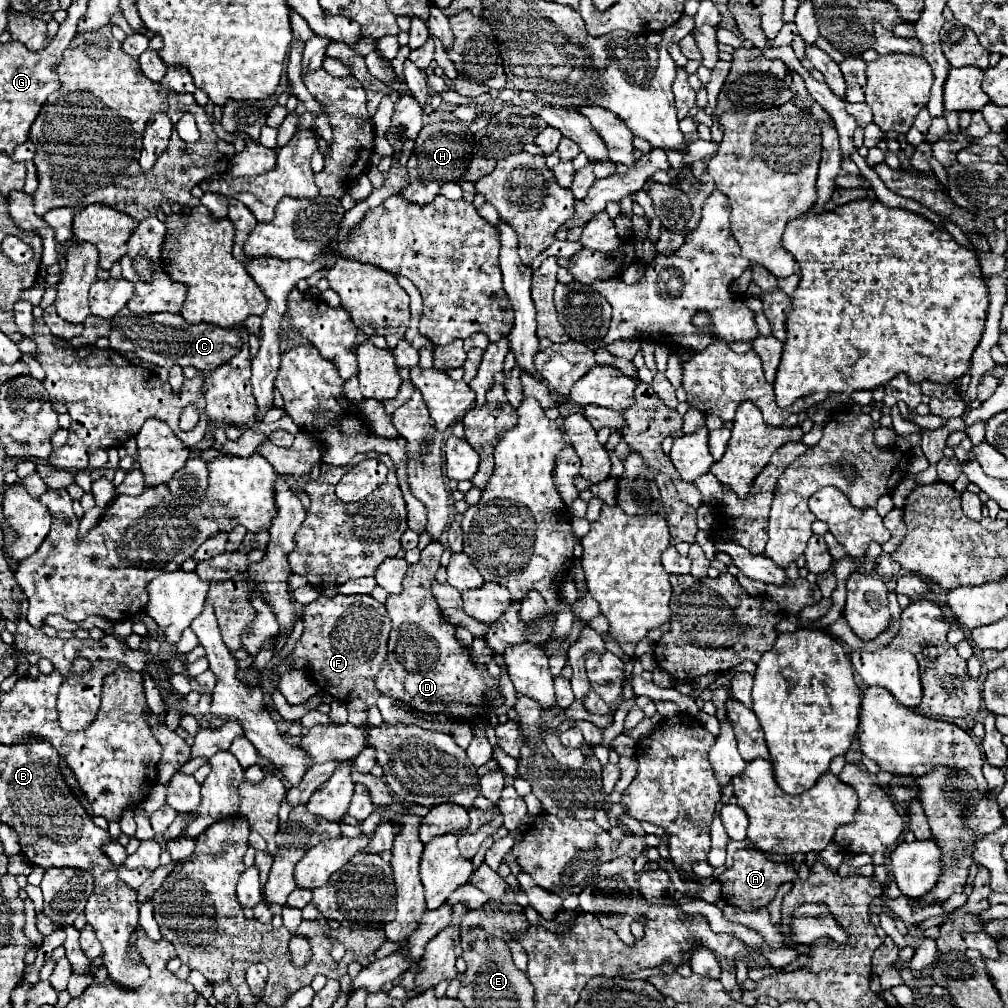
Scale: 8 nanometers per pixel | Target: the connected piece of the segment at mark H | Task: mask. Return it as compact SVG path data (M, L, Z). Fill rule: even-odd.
M438 120L434 124L424 126L416 138L416 146L406 166L410 184L402 190L402 194L408 198L408 202L428 204L434 200L444 182L460 180L470 166L472 146L474 146L474 134L470 132L470 124L464 124L460 120L454 122Z

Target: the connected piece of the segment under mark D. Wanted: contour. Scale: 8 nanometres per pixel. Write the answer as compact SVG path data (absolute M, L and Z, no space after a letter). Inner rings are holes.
M430 542L422 550L420 560L408 568L408 574L404 578L404 592L402 592L404 596L388 596L386 600L386 610L392 620L392 632L388 642L388 660L384 660L384 668L380 668L380 676L376 676L376 688L380 688L382 694L398 698L420 712L446 714L452 718L468 718L474 722L482 722L484 718L488 720L490 716L490 710L484 702L486 692L488 690L500 692L500 688L498 688L498 680L492 678L486 668L476 668L470 662L468 648L464 648L456 640L454 626L442 618L436 598L432 596L432 582L434 582L436 570L440 568L442 552L444 552L444 546L440 542Z

